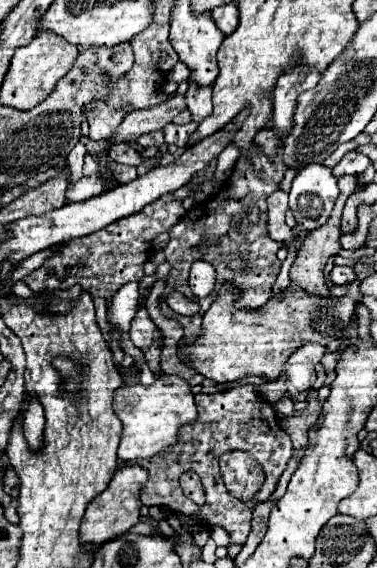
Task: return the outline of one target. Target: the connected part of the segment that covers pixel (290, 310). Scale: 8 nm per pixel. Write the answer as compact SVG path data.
M352 281L346 297L336 301L328 297L308 297L306 293L300 293L294 285L290 285L284 299L270 299L260 311L236 309L232 303L238 291L224 285L214 301L214 309L208 309L204 313L202 333L198 341L188 345L186 349L186 355L190 357L188 365L204 377L214 379L216 383L236 381L250 375L276 379L298 345L308 341L328 345L330 339L342 337L342 331L346 329L346 325L350 323L350 315L354 313L354 303L360 297L358 285L360 281Z

